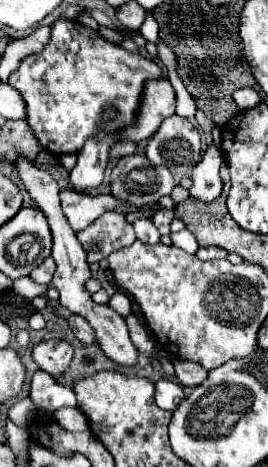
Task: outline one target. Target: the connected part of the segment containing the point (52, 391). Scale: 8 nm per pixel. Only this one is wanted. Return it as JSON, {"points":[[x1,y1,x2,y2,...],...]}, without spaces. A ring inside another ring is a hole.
{"points":[[35,371,33,383,31,383,31,399,35,403,37,411,51,413,61,407,75,407,77,399,73,389,63,385,53,385,53,377,45,371]]}

